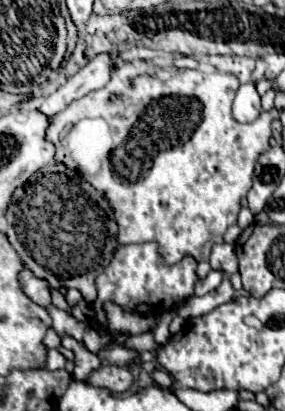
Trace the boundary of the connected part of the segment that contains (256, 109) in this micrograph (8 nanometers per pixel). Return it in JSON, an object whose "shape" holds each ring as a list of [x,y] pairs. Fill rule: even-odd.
{"shape":[[[250,83],[240,85],[236,99],[234,99],[232,115],[236,121],[242,121],[242,123],[250,123],[260,115],[260,95],[254,85]]]}

